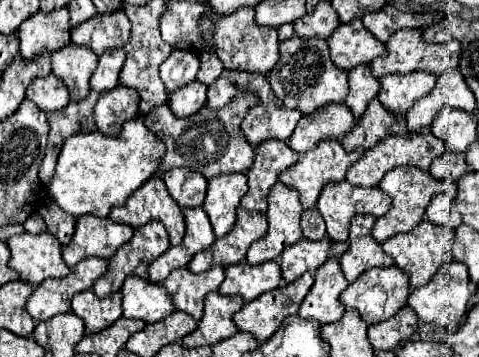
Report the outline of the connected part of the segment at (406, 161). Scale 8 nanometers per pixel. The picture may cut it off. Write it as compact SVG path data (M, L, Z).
M429 130L413 132L411 136L391 136L391 138L381 140L375 148L367 150L363 154L363 158L353 168L349 168L347 182L353 186L361 186L361 188L373 188L381 182L385 172L389 172L397 166L417 166L421 170L429 170L429 164L437 156L441 156L445 150L447 150L445 144L441 144L441 140L437 140L437 136L433 136Z

